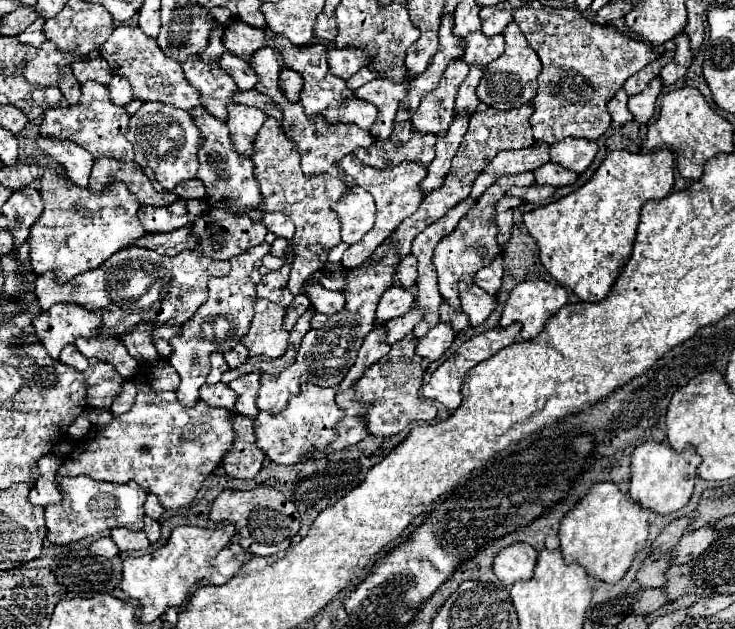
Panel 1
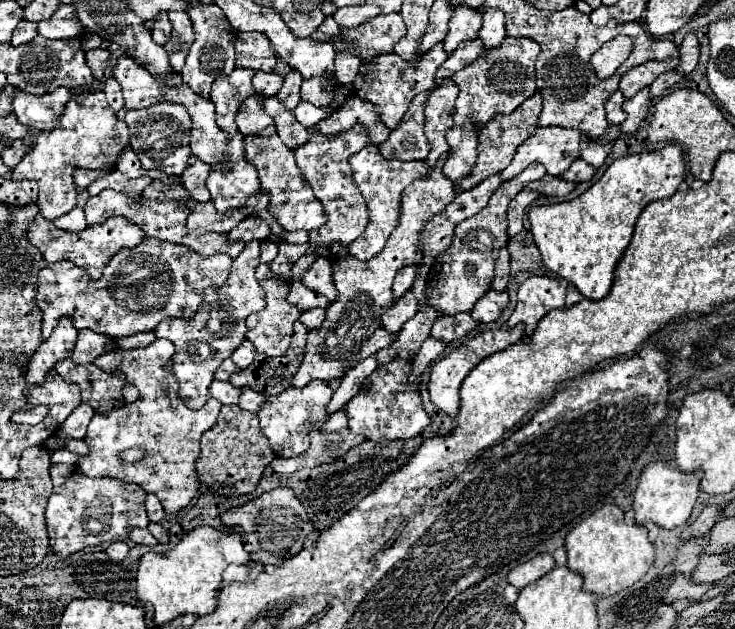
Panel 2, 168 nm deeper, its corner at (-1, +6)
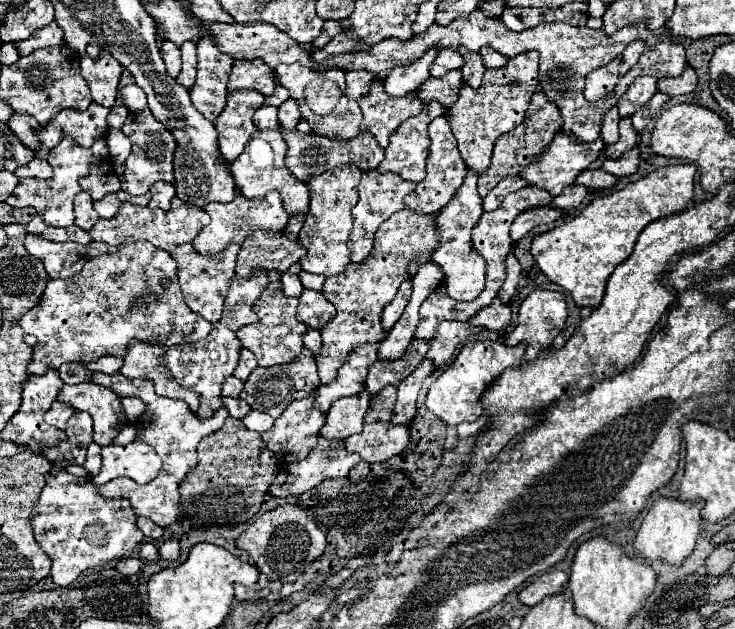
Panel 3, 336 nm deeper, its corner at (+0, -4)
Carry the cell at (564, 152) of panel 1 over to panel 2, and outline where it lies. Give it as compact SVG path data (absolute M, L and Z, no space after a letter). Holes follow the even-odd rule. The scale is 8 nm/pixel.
M589 142L589 146L581 146L581 158L583 158L587 164L599 168L599 166L603 166L603 162L605 162L605 158L609 156L611 148L613 148L613 142L603 144L603 146L597 144L597 142Z

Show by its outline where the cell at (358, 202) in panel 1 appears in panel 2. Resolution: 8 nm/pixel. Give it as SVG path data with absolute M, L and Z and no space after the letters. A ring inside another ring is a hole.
M351 130L349 134L337 134L337 138L321 138L321 134L315 132L313 138L309 138L309 142L295 152L297 166L301 168L305 180L311 184L315 198L323 204L327 214L325 226L309 232L309 248L317 256L335 258L343 246L349 246L357 236L363 234L365 222L369 222L365 200L361 194L357 194L357 186L353 186L349 174L349 158L367 144L369 138L365 138L365 130ZM319 246L325 246L327 250L319 250Z

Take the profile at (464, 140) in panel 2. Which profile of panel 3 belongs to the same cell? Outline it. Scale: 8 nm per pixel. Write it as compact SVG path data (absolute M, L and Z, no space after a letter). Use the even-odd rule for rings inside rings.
M468 170L468 176L464 178L460 192L456 192L456 196L452 196L452 200L438 212L436 224L440 228L440 248L432 254L432 262L440 264L444 270L444 280L448 282L448 296L464 302L474 300L484 290L484 276L486 276L486 262L480 254L472 250L472 240L470 240L470 230L482 214L482 198L478 196L476 182L478 182L476 172Z

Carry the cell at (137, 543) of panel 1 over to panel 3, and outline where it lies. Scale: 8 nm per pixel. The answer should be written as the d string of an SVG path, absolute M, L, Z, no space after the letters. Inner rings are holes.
M142 542L140 544L140 556L144 558L144 560L152 560L152 562L156 562L160 556L158 556L158 548L156 548L156 544L154 542Z

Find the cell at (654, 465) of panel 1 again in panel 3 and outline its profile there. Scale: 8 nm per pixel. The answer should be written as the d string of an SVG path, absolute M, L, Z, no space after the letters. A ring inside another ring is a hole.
M656 498L640 524L634 540L634 550L650 562L660 558L674 566L682 564L686 556L694 550L694 542L700 530L700 510L700 502L684 502L680 498Z

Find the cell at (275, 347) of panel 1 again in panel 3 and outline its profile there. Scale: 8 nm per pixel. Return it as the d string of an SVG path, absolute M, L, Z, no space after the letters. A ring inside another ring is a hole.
M280 280L270 282L258 302L254 304L254 312L258 314L256 324L248 324L240 328L236 334L242 340L242 346L252 350L258 366L274 366L274 364L286 364L292 362L300 350L302 350L302 334L306 332L306 324L296 320L296 306L298 298L288 298L282 294L282 284Z

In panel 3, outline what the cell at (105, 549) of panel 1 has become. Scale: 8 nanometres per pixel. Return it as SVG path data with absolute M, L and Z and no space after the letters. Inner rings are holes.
M120 558L120 560L116 562L116 570L118 570L120 574L124 574L124 576L136 574L142 566L144 566L144 564L142 564L138 558Z

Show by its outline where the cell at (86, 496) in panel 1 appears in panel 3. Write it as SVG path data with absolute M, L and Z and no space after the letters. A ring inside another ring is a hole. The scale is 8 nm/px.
M52 468L32 514L32 528L40 548L52 560L52 580L68 586L86 568L124 558L142 544L144 534L136 526L136 514L124 498L104 498L88 478L78 478L62 468Z

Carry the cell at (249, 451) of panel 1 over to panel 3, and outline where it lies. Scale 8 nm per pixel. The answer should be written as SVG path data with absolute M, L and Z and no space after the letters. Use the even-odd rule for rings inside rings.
M226 418L224 426L198 444L198 466L180 482L182 512L180 522L200 528L212 524L214 518L228 522L248 522L260 510L260 504L274 482L278 464L266 448L260 434L248 430L242 420Z

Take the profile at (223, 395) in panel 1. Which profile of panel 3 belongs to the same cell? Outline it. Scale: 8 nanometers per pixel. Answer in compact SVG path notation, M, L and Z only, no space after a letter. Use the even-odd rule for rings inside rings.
M222 398L222 400L224 400L224 406L228 408L230 416L234 416L234 418L238 418L238 420L242 420L242 418L250 412L248 402L244 402L244 400L240 400L240 398Z

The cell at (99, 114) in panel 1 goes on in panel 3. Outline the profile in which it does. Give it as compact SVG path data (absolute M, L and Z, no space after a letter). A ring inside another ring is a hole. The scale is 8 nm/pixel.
M102 134L100 138L96 138L96 142L90 148L80 148L80 144L76 144L70 136L66 136L56 148L50 150L48 154L48 164L54 170L52 180L36 180L36 178L26 178L20 180L20 184L16 186L16 190L12 192L12 196L8 196L8 204L22 208L22 206L32 206L38 210L38 214L42 216L42 220L48 226L72 226L74 224L74 212L72 212L72 200L78 194L78 178L86 176L90 172L92 166L108 162L110 154L108 154L108 146L106 146L106 134Z

